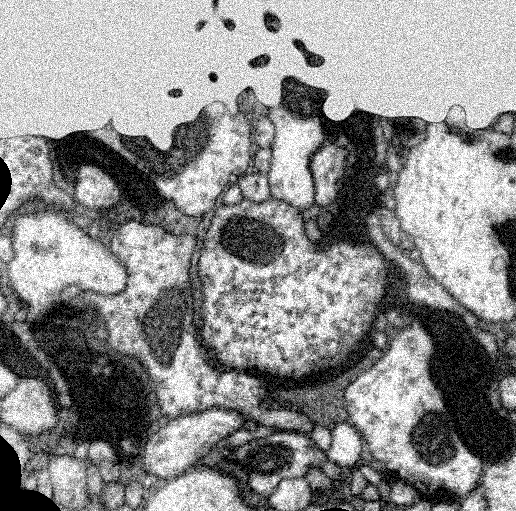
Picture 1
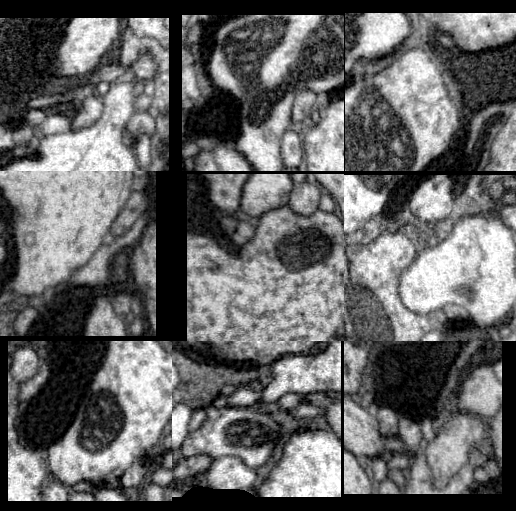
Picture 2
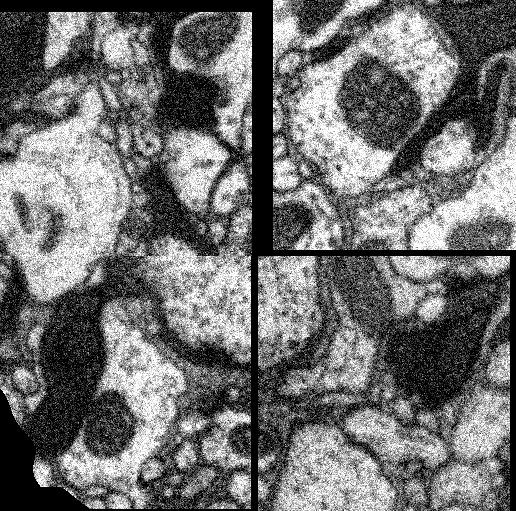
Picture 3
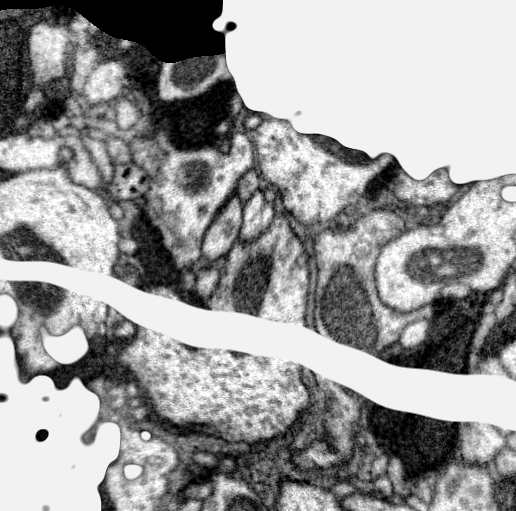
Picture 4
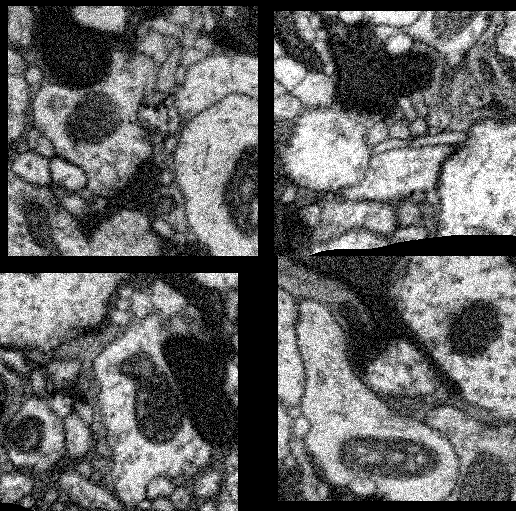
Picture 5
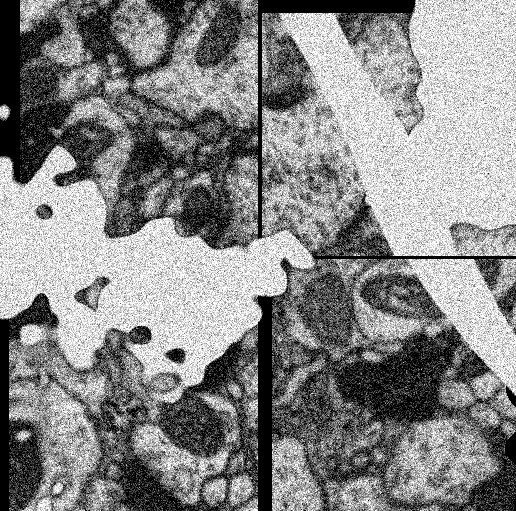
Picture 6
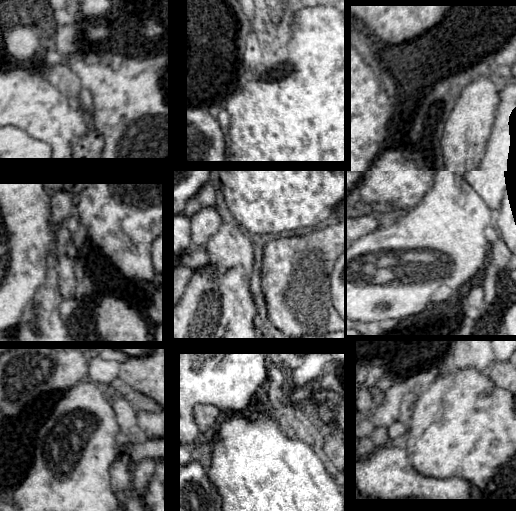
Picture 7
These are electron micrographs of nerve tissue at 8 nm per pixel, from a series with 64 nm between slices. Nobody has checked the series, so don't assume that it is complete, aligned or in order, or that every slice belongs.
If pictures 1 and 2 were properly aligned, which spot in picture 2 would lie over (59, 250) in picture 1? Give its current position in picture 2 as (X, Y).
(464, 267)

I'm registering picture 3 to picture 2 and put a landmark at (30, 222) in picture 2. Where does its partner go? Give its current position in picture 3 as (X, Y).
(28, 252)

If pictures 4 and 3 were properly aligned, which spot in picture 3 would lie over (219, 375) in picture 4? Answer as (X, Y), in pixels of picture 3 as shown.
(235, 284)

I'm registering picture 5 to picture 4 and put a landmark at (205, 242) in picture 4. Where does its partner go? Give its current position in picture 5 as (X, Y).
(82, 173)

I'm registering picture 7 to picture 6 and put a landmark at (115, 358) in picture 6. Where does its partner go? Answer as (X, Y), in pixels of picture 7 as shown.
(84, 94)

